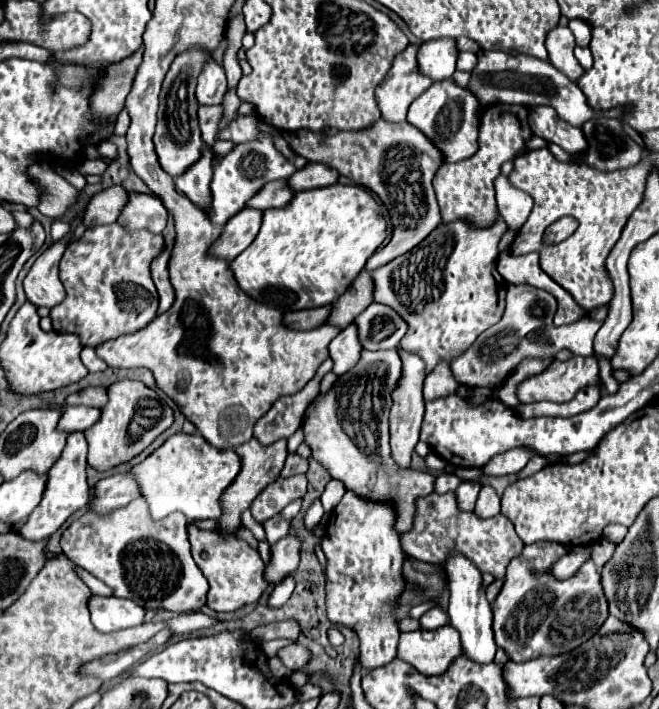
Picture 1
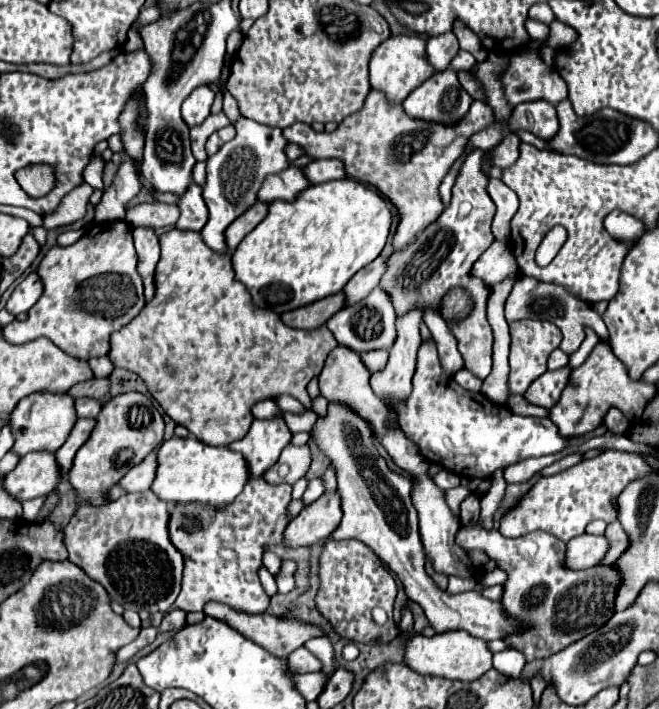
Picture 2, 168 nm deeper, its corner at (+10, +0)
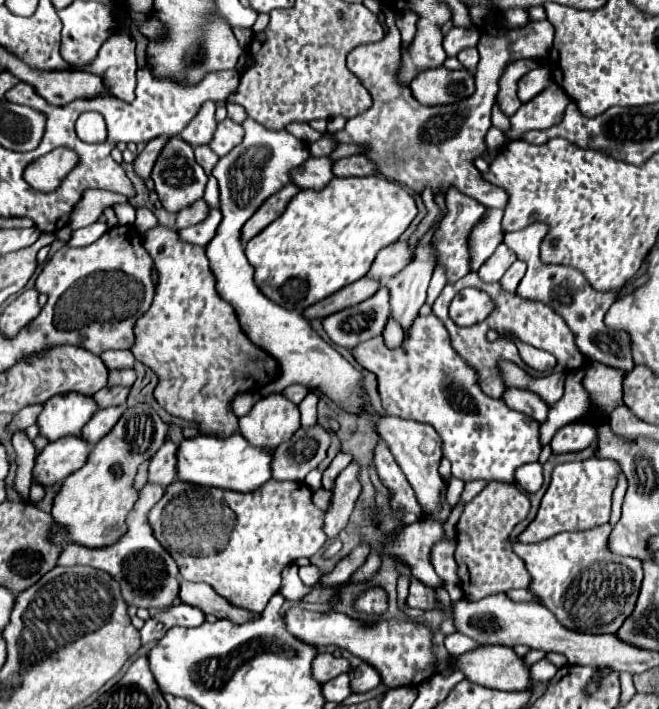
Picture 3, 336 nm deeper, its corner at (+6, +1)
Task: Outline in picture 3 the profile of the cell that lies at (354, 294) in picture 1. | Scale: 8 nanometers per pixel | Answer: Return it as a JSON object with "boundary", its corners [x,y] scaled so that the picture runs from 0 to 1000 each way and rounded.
{"boundary":[[[602,339],[593,347],[584,347],[566,370],[566,381],[560,381],[560,392],[572,392],[578,398],[590,395],[602,381],[612,381],[627,367],[627,358],[621,353],[621,341]]]}

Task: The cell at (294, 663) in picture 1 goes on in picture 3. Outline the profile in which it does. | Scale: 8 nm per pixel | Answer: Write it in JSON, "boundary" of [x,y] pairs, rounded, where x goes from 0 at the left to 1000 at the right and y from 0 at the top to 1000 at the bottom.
{"boundary":[[[484,922],[481,934],[475,934],[475,953],[484,962],[499,962],[511,951],[530,951],[533,937],[524,928],[511,928],[505,922]]]}

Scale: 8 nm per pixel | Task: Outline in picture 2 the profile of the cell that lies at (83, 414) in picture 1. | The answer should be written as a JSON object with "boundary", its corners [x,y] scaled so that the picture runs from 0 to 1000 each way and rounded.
{"boundary":[[[117,563],[114,566],[117,588],[135,588],[135,591],[141,591],[153,580],[153,568],[156,566],[144,566],[144,563]]]}

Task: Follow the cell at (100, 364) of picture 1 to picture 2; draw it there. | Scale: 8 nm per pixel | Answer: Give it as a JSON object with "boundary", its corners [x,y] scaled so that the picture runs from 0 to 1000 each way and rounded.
{"boundary":[[[162,504],[135,506],[132,512],[135,512],[135,518],[138,518],[138,523],[141,523],[141,529],[144,529],[144,532],[162,532],[162,529],[171,523],[171,515],[165,512],[165,506],[162,506]]]}

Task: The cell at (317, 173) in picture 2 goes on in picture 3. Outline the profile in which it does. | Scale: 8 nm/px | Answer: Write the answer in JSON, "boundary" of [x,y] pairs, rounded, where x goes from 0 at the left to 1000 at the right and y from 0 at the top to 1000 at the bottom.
{"boundary":[[[545,217],[545,220],[511,226],[505,234],[505,245],[508,248],[563,248],[563,245],[572,245],[572,234],[563,223]]]}

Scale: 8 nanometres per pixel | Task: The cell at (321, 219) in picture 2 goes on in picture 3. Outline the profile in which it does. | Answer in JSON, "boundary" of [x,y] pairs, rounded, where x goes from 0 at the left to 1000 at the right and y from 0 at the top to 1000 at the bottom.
{"boundary":[[[554,248],[554,251],[505,251],[490,268],[457,268],[436,291],[432,302],[408,316],[396,330],[381,336],[372,347],[372,361],[387,378],[390,406],[417,429],[460,440],[472,429],[508,415],[527,401],[551,392],[572,355],[621,322],[633,305],[630,279],[602,257],[584,248]]]}

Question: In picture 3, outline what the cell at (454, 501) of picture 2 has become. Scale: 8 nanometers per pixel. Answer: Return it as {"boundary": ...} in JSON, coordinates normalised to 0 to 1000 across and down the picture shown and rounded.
{"boundary":[[[718,677],[718,680],[706,680],[706,694],[703,694],[703,702],[700,702],[700,708],[712,708],[712,705],[718,705],[736,685],[739,685],[742,680],[736,680],[736,677]]]}

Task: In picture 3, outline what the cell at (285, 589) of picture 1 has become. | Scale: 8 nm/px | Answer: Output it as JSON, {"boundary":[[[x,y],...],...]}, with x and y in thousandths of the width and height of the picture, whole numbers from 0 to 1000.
{"boundary":[[[469,795],[469,798],[454,801],[454,812],[457,812],[457,818],[463,821],[463,827],[475,827],[475,824],[484,821],[484,815],[490,812],[490,807],[487,807],[481,798]]]}

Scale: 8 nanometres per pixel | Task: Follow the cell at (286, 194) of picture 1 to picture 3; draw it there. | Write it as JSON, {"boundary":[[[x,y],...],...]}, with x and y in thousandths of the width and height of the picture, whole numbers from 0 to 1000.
{"boundary":[[[469,223],[469,228],[463,228],[463,234],[451,240],[451,245],[445,245],[445,260],[451,260],[460,268],[466,265],[487,268],[505,251],[502,237],[505,237],[502,223]]]}

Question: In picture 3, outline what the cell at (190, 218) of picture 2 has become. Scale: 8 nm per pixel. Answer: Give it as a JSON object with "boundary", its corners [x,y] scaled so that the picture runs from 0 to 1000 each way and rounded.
{"boundary":[[[320,293],[317,307],[311,313],[305,313],[305,319],[287,319],[281,324],[272,324],[272,333],[278,341],[311,350],[323,339],[323,333],[329,330],[329,319],[332,319],[335,307],[338,307],[335,299],[329,293]]]}

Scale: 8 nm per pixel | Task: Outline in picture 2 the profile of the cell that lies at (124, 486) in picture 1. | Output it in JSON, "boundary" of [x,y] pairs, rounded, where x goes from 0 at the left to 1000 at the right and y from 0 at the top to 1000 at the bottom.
{"boundary":[[[229,639],[214,653],[208,653],[205,659],[199,659],[190,667],[190,676],[181,676],[181,684],[193,695],[220,693],[220,690],[229,687],[229,678],[232,678],[232,670],[235,670],[235,659],[238,659],[238,645],[235,645],[235,639]]]}

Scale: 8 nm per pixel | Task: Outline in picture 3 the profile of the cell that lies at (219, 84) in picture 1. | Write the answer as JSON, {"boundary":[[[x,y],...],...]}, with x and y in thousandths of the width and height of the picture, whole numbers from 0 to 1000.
{"boundary":[[[311,144],[311,150],[305,150],[299,166],[293,166],[293,172],[287,172],[287,178],[272,189],[275,197],[281,197],[284,203],[296,206],[308,206],[317,203],[323,197],[326,189],[326,147],[323,144]]]}

